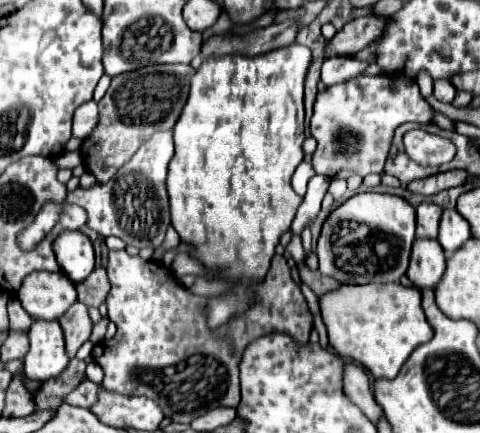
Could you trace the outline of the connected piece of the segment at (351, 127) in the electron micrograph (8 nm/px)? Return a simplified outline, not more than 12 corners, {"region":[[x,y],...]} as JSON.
{"region":[[359,75],[321,91],[311,165],[381,173],[397,125],[433,123],[417,83]]}

